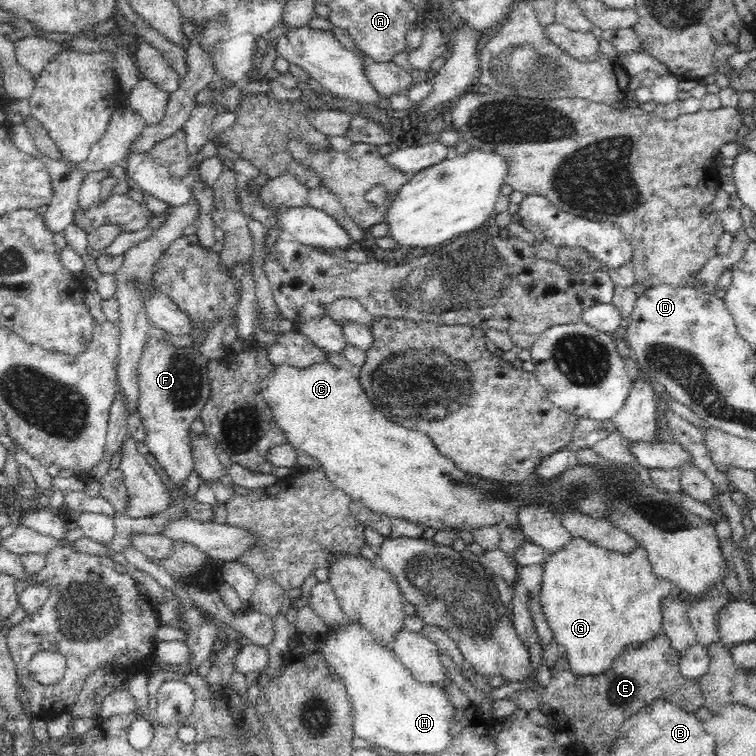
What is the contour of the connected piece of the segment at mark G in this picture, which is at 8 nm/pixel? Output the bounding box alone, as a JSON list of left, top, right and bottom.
[540,536,673,677]

